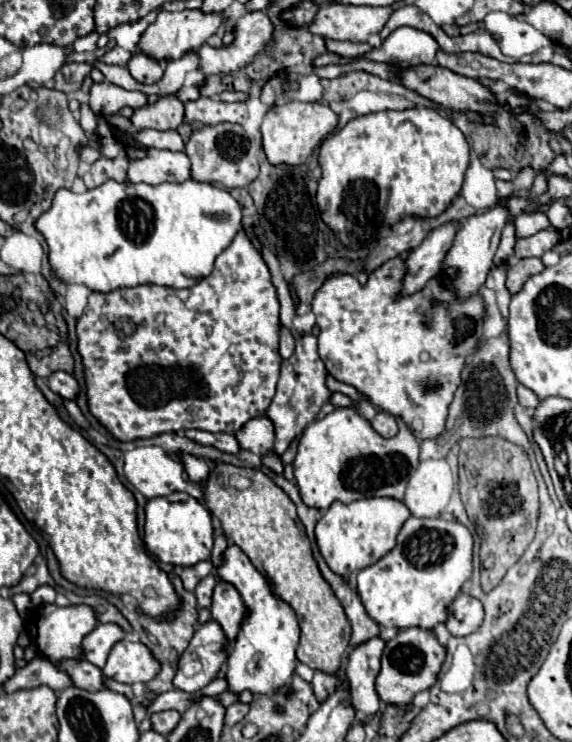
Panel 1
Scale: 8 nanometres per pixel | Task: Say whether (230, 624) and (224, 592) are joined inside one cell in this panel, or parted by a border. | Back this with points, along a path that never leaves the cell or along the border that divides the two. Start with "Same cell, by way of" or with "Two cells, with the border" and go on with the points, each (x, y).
Same cell, by way of (227, 608)

